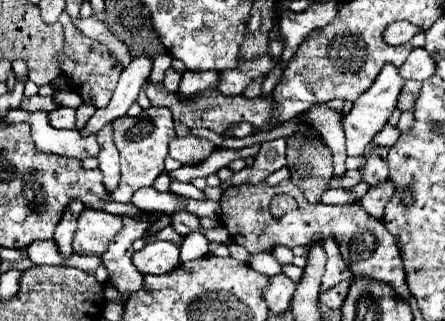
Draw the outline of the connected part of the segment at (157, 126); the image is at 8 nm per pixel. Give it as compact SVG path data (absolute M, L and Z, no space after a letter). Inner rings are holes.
M149 107L137 117L119 117L113 121L113 141L119 149L121 176L119 187L111 193L111 201L127 203L133 193L141 187L149 187L159 173L165 171L165 157L167 157L167 145L175 137L173 129L173 117L167 107Z

